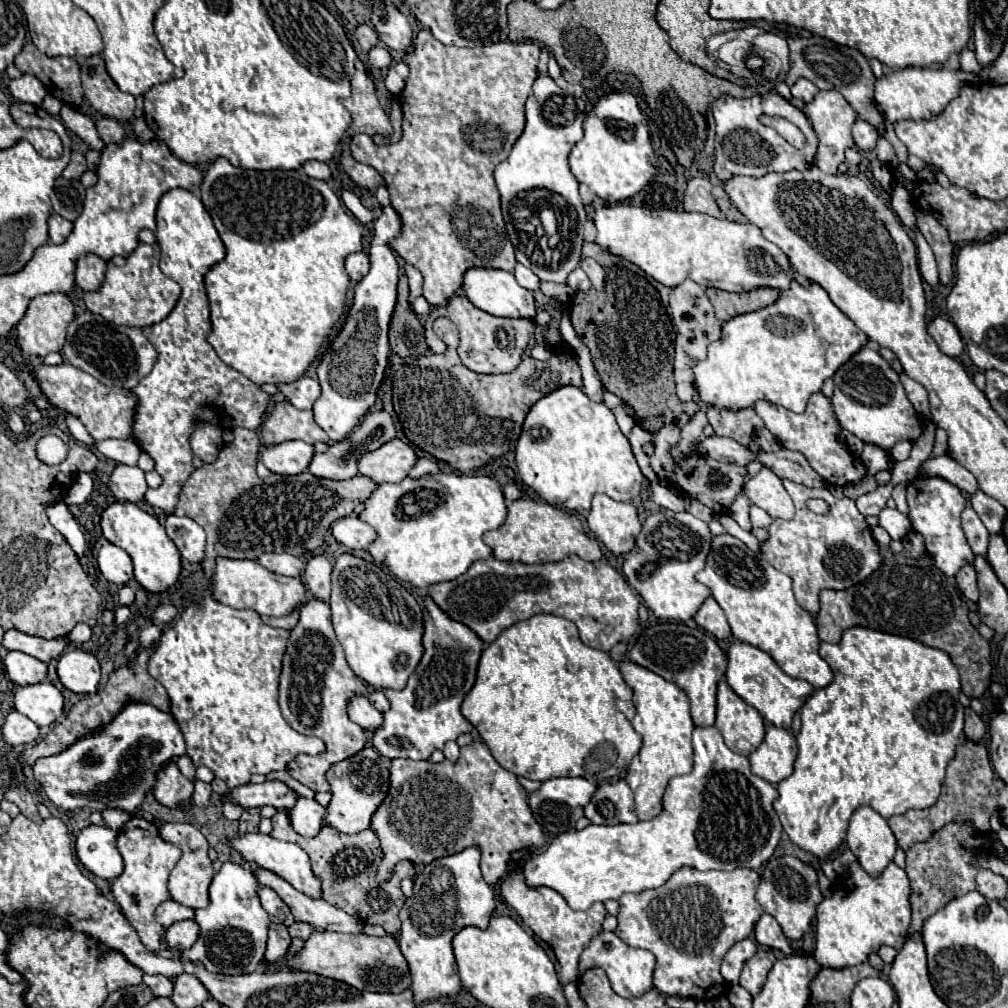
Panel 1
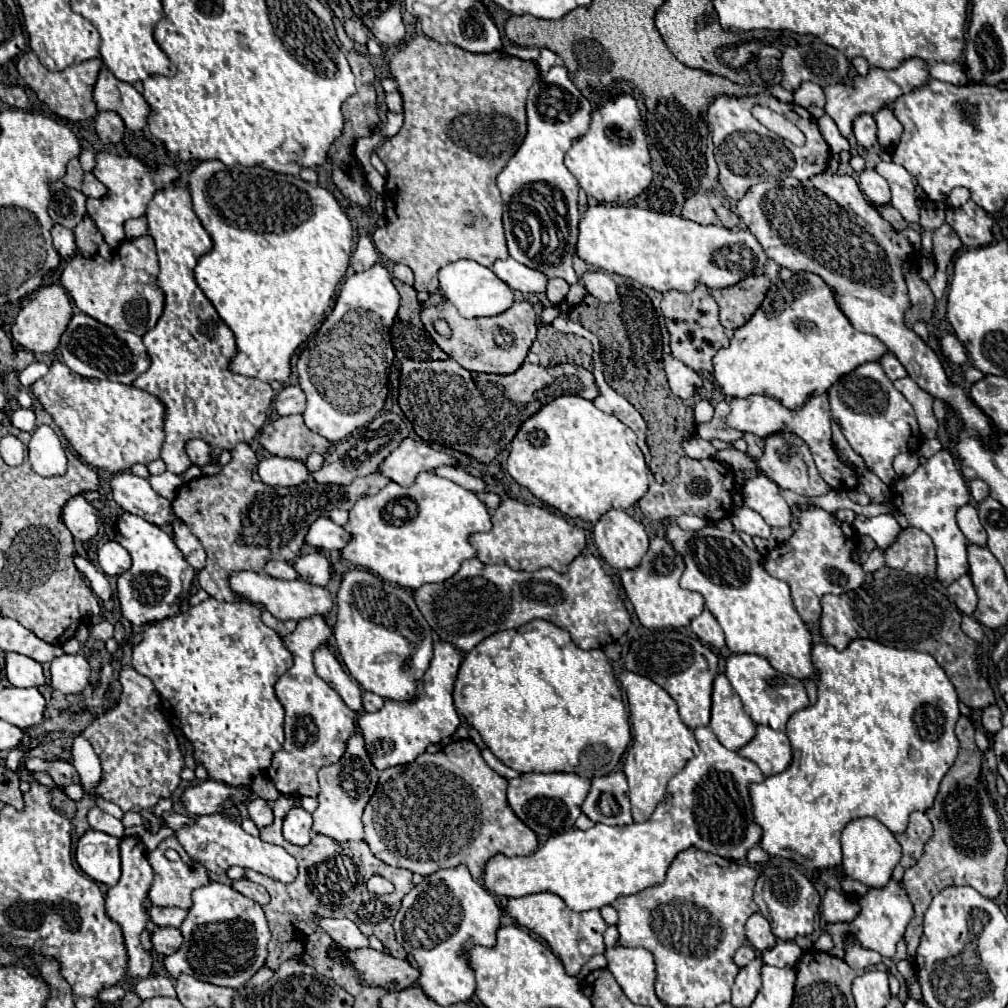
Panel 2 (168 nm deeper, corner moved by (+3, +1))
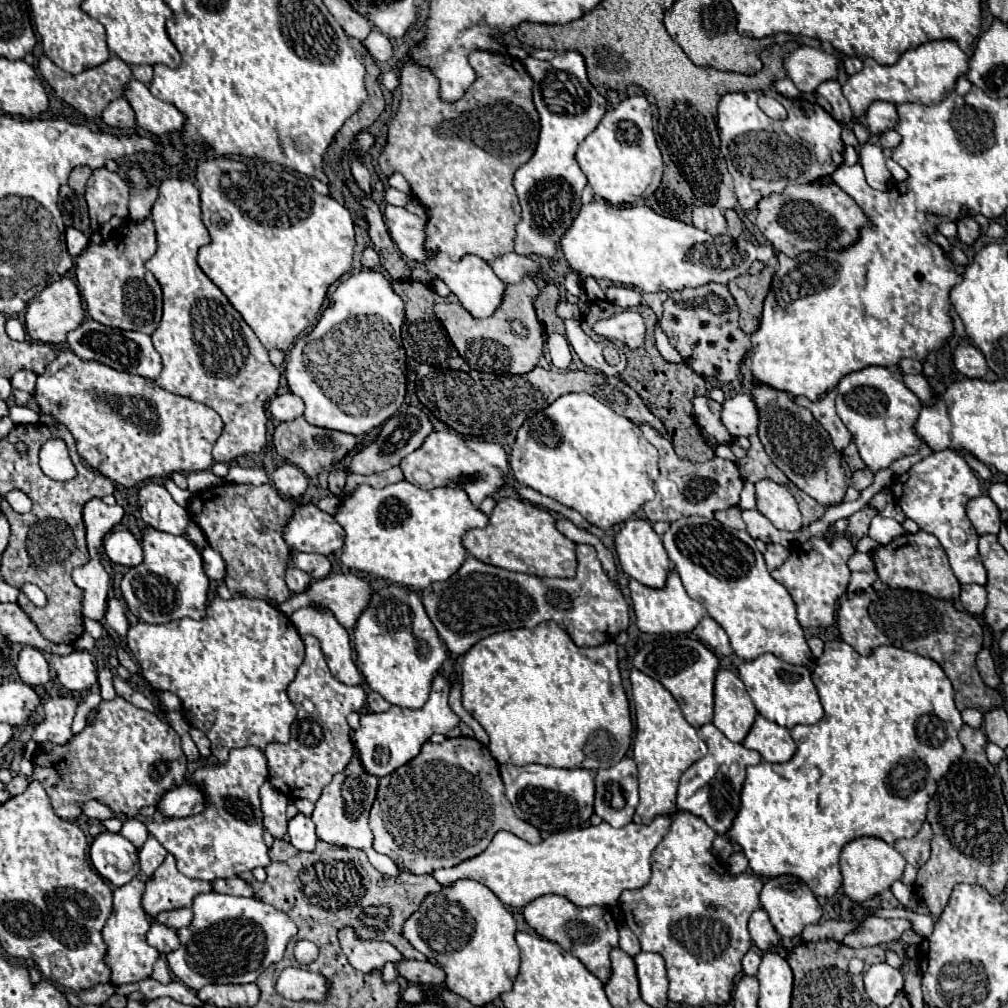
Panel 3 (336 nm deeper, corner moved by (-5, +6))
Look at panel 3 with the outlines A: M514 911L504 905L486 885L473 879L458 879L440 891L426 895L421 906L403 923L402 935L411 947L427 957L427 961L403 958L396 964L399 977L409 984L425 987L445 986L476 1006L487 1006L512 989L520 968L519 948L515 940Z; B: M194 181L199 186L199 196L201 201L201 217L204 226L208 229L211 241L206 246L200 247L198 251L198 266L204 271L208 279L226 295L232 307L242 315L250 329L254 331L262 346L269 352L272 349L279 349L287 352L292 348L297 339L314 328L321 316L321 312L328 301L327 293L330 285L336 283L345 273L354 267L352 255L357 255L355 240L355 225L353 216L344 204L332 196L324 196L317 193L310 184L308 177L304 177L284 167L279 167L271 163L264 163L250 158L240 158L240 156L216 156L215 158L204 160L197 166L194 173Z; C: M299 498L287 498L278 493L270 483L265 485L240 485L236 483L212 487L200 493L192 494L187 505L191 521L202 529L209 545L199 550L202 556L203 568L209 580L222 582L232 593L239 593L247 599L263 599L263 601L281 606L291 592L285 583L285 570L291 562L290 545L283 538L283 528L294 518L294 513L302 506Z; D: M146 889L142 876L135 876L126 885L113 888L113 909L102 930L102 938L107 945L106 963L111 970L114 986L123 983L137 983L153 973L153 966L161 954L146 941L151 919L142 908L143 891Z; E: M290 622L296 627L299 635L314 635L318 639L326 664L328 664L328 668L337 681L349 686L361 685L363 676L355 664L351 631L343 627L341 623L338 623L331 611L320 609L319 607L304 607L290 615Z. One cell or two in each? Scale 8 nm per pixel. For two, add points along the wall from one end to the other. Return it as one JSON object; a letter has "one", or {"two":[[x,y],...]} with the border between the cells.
{"A":{"two":[[427,961],[430,960],[442,969],[444,973],[443,983],[445,985]]},"B":"one","C":{"two":[[209,543],[219,553],[225,565],[222,582]]},"D":"one","E":"one"}

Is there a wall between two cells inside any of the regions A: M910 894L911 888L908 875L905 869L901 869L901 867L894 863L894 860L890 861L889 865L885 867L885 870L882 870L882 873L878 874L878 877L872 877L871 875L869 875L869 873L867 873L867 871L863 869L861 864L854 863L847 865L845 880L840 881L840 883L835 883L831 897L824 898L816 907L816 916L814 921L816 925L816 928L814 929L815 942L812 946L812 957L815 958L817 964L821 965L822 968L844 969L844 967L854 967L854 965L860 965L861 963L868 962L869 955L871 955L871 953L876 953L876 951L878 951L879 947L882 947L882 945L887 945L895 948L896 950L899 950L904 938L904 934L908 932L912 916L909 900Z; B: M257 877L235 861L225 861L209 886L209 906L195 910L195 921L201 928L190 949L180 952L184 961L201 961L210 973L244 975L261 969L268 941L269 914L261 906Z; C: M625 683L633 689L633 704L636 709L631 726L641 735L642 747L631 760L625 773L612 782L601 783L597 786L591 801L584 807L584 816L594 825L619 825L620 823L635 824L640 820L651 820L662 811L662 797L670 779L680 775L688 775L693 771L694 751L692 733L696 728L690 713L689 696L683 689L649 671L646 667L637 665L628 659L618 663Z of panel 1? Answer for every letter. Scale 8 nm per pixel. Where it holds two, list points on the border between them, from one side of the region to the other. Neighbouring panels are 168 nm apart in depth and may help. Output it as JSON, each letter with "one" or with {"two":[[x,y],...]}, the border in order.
{"A":"one","B":"one","C":{"two":[[622,775],[623,780],[632,792],[634,811],[639,820]]}}

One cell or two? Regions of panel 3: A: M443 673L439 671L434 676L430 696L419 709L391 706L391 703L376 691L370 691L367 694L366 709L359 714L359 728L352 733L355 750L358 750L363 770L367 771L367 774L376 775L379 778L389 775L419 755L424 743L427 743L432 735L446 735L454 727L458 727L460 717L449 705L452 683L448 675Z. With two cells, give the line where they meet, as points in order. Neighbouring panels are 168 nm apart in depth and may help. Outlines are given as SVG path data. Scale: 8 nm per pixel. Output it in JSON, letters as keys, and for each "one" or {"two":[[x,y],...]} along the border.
{"A":{"two":[[391,706],[387,710],[379,712],[366,709]]}}

